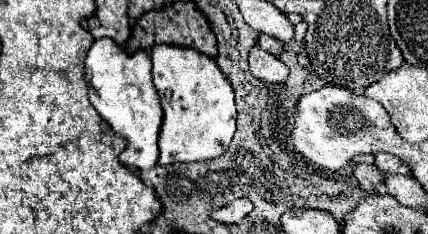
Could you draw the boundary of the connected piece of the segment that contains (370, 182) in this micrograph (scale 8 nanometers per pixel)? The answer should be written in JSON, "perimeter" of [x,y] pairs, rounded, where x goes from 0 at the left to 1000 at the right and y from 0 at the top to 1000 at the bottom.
{"perimeter":[[[832,701],[827,761],[836,769],[836,795],[860,821],[874,821],[879,795],[893,786],[893,744],[874,701]]]}

